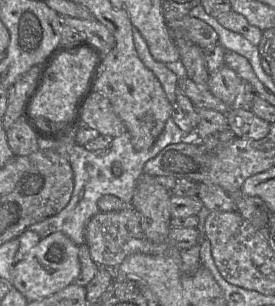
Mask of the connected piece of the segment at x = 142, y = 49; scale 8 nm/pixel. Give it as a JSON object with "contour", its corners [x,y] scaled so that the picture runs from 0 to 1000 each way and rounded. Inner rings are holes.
{"contour":[[[484,88],[484,131],[505,193],[578,261],[607,324],[629,337],[640,330],[647,252],[611,225],[604,209],[567,199],[538,157],[538,147],[509,105]]]}

